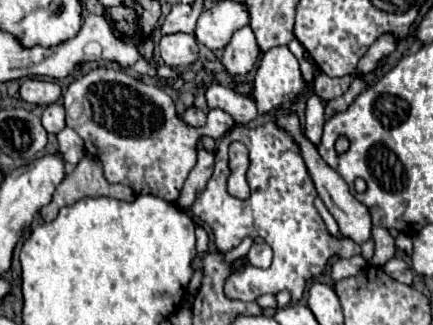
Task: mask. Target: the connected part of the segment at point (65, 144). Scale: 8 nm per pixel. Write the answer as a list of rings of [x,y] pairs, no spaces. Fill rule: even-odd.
[[[64,128],[58,134],[58,146],[60,146],[60,154],[64,156],[64,160],[72,166],[76,166],[80,162],[80,158],[86,154],[82,138],[72,128]]]

